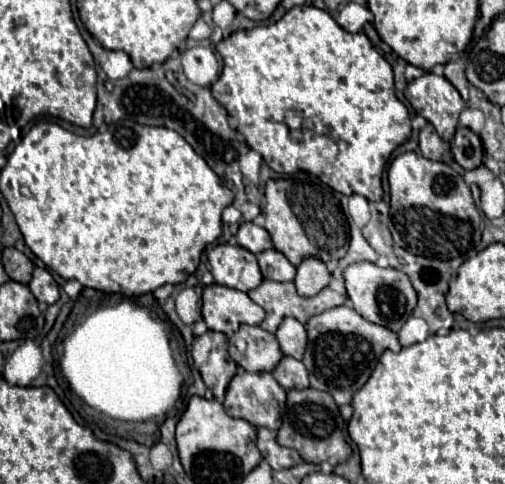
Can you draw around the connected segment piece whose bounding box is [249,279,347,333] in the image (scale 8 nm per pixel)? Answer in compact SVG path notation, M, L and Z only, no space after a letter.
M265 279L257 289L249 291L249 297L261 305L267 313L261 327L269 333L275 333L283 317L295 317L301 323L307 323L313 315L319 315L331 307L347 303L347 299L333 289L325 287L315 297L299 297L293 283L277 283Z

